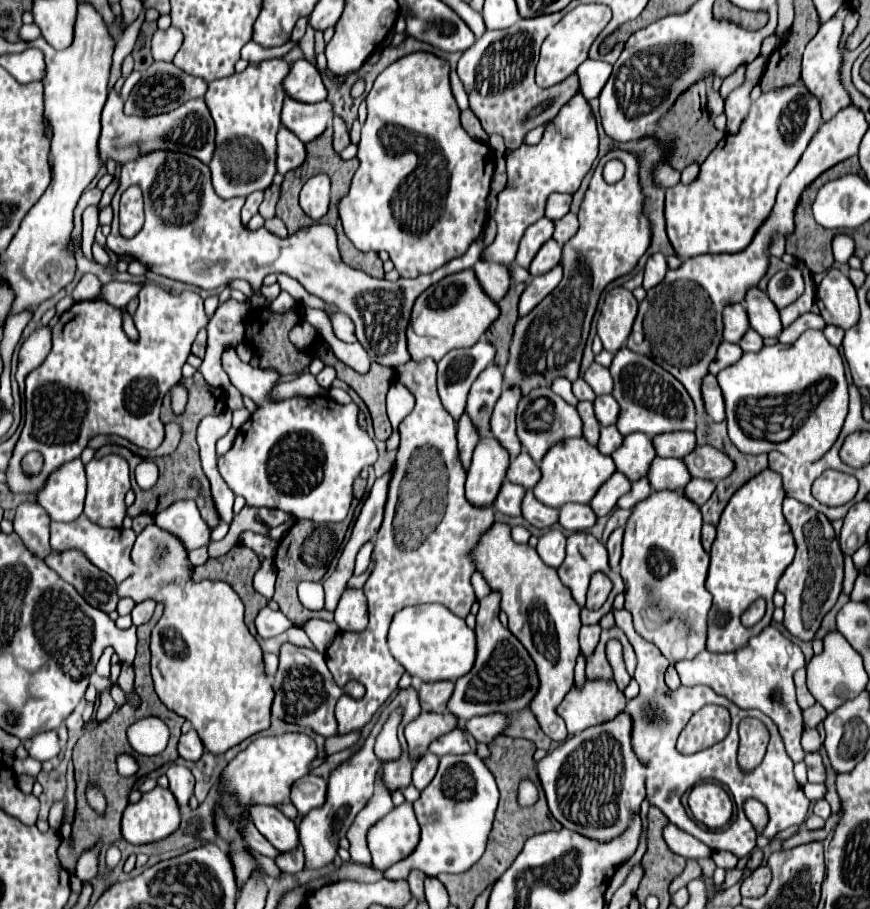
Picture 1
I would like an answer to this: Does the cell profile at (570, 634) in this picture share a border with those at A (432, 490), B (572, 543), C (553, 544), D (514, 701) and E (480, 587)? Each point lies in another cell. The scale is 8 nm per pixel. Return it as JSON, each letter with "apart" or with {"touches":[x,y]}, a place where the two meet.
{"A":{"touches":[475,544]},"B":{"touches":[571,595]},"C":{"touches":[543,561]},"D":{"touches":[533,661]},"E":{"touches":[484,579]}}

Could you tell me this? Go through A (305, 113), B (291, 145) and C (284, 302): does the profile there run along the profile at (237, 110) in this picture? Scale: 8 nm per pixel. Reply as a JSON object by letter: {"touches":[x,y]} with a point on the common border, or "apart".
{"A":{"touches":[281,110]},"B":{"touches":[276,147]},"C":"apart"}

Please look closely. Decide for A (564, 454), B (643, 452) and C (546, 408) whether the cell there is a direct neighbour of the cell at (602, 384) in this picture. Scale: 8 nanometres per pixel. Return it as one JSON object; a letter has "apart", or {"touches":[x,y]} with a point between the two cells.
{"A":"apart","B":"apart","C":"apart"}

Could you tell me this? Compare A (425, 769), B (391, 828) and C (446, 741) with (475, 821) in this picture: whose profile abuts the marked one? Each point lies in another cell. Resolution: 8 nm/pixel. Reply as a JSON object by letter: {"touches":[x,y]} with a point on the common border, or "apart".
{"A":{"touches":[433,776]},"B":{"touches":[417,842]},"C":{"touches":[454,754]}}

